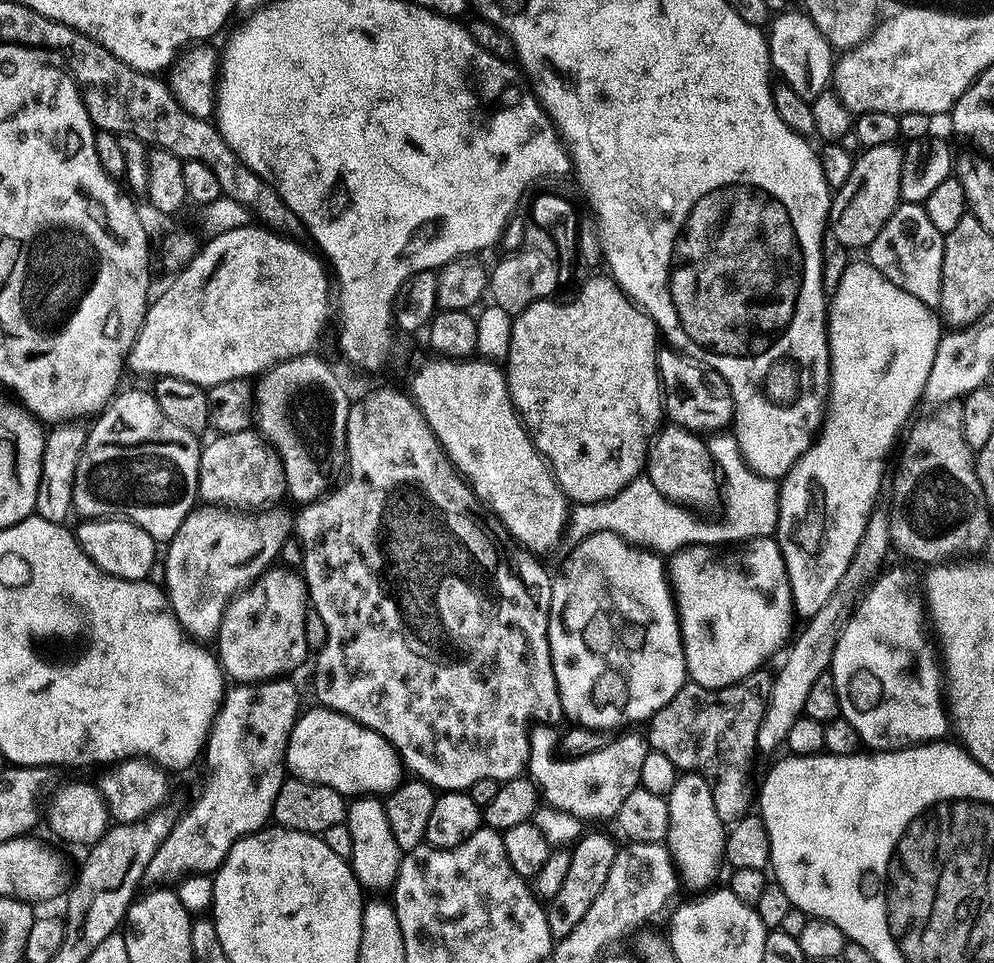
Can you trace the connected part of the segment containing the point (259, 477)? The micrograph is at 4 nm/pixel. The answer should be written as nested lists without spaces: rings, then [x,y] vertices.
[[[235,430],[225,431],[224,436],[217,438],[213,444],[205,443],[200,454],[200,491],[199,499],[205,501],[207,496],[228,496],[241,491],[250,492],[257,501],[279,501],[279,496],[285,495],[285,480],[283,462],[276,448],[272,446],[261,435],[259,431],[254,432],[234,432]]]

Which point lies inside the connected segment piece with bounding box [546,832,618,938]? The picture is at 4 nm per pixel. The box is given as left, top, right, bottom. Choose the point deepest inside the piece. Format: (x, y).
(589, 864)

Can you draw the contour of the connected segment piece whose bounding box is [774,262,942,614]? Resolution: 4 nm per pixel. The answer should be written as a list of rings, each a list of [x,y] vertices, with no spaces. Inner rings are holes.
[[[870,262],[863,263],[849,263],[848,269],[842,274],[842,282],[837,286],[835,292],[831,293],[830,307],[826,312],[830,383],[828,385],[828,398],[824,419],[811,446],[796,459],[796,465],[782,477],[782,483],[779,485],[780,509],[778,510],[778,522],[776,523],[774,539],[780,546],[780,553],[788,571],[788,580],[792,584],[792,599],[795,607],[799,611],[801,608],[805,614],[811,614],[822,609],[821,601],[831,597],[837,585],[837,577],[840,577],[840,573],[844,571],[844,565],[849,565],[849,556],[851,556],[852,548],[855,548],[859,542],[865,539],[866,534],[864,534],[864,531],[868,528],[868,515],[871,514],[872,507],[876,504],[876,495],[880,492],[880,479],[884,476],[884,459],[891,454],[892,447],[894,447],[894,452],[902,429],[909,423],[908,415],[915,410],[916,403],[921,403],[924,387],[930,378],[930,366],[934,366],[934,354],[936,353],[937,346],[940,345],[942,335],[941,321],[938,319],[937,313],[929,305],[924,304],[914,294],[894,286],[894,282],[887,280],[883,273]]]

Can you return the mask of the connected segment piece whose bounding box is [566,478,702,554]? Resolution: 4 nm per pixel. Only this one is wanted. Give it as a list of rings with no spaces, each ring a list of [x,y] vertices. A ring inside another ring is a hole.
[[[637,478],[618,495],[601,504],[576,504],[571,509],[566,533],[572,542],[579,542],[595,532],[613,532],[637,548],[657,554],[671,554],[690,544],[701,543],[700,524],[695,519],[699,520],[689,509],[666,499],[651,480]]]

